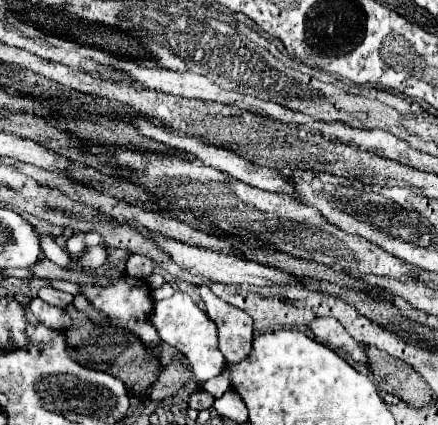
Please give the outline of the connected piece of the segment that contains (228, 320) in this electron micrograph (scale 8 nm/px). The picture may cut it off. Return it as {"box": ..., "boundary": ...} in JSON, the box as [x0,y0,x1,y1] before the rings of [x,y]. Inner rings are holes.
{"box":[199,285,253,363],"boundary":[[[207,285],[199,287],[199,295],[207,305],[209,319],[219,329],[219,349],[227,357],[227,363],[243,361],[251,353],[253,319],[245,311],[215,297]]]}

